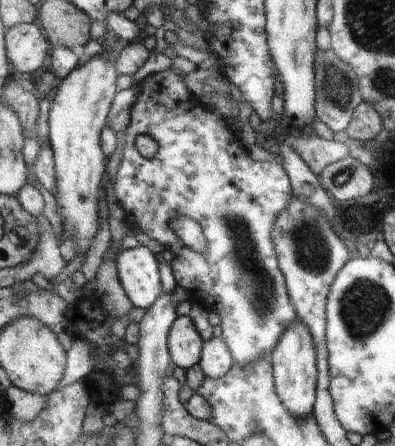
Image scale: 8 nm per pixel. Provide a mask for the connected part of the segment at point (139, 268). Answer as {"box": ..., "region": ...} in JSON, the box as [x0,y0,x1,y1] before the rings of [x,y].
{"box":[118,246,163,309],"region":[[[147,246],[120,252],[118,257],[121,283],[131,301],[141,309],[151,309],[163,295],[159,261]]]}

